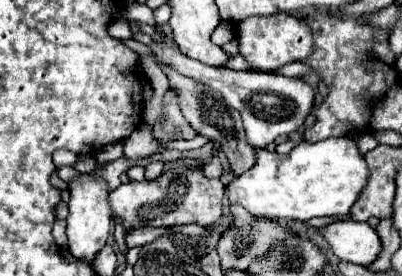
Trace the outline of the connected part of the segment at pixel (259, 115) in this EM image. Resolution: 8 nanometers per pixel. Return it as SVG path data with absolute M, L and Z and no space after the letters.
M166 32L168 36L168 44L164 42L154 42L150 48L160 56L160 60L164 64L170 64L172 68L176 68L180 74L194 78L196 82L202 82L214 90L218 90L222 94L222 98L242 114L242 122L244 122L244 130L246 130L246 140L250 146L254 148L266 148L270 142L276 142L278 136L280 138L288 138L288 134L300 130L304 126L304 120L308 114L312 114L314 102L316 102L316 94L318 88L312 86L310 82L306 82L304 78L288 78L282 74L274 74L274 72L238 72L238 70L230 70L230 68L214 68L214 66L206 66L198 60L192 60L188 56L184 56L176 44L172 42L172 34Z

